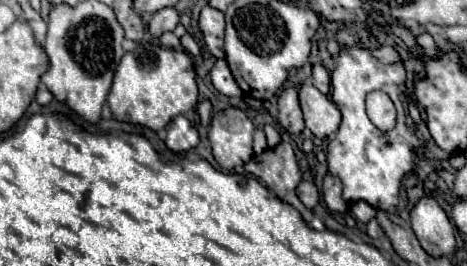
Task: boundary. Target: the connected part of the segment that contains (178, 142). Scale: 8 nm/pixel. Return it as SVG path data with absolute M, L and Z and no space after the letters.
M179 115L169 123L167 139L165 139L167 149L171 149L175 153L185 153L185 151L193 149L197 143L199 143L199 133L187 117Z

